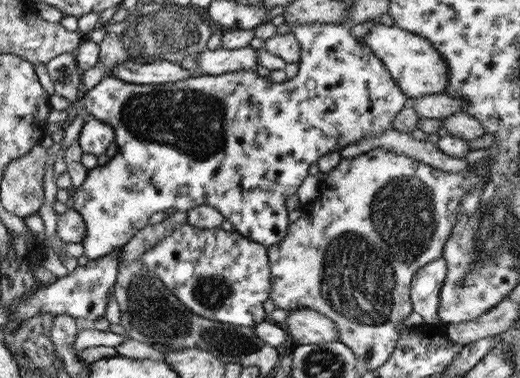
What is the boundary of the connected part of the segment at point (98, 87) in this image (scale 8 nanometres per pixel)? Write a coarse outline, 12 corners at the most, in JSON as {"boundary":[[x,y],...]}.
{"boundary":[[349,27],[299,71],[103,77],[117,151],[71,193],[88,260],[209,205],[263,247],[328,151],[409,98]]}

